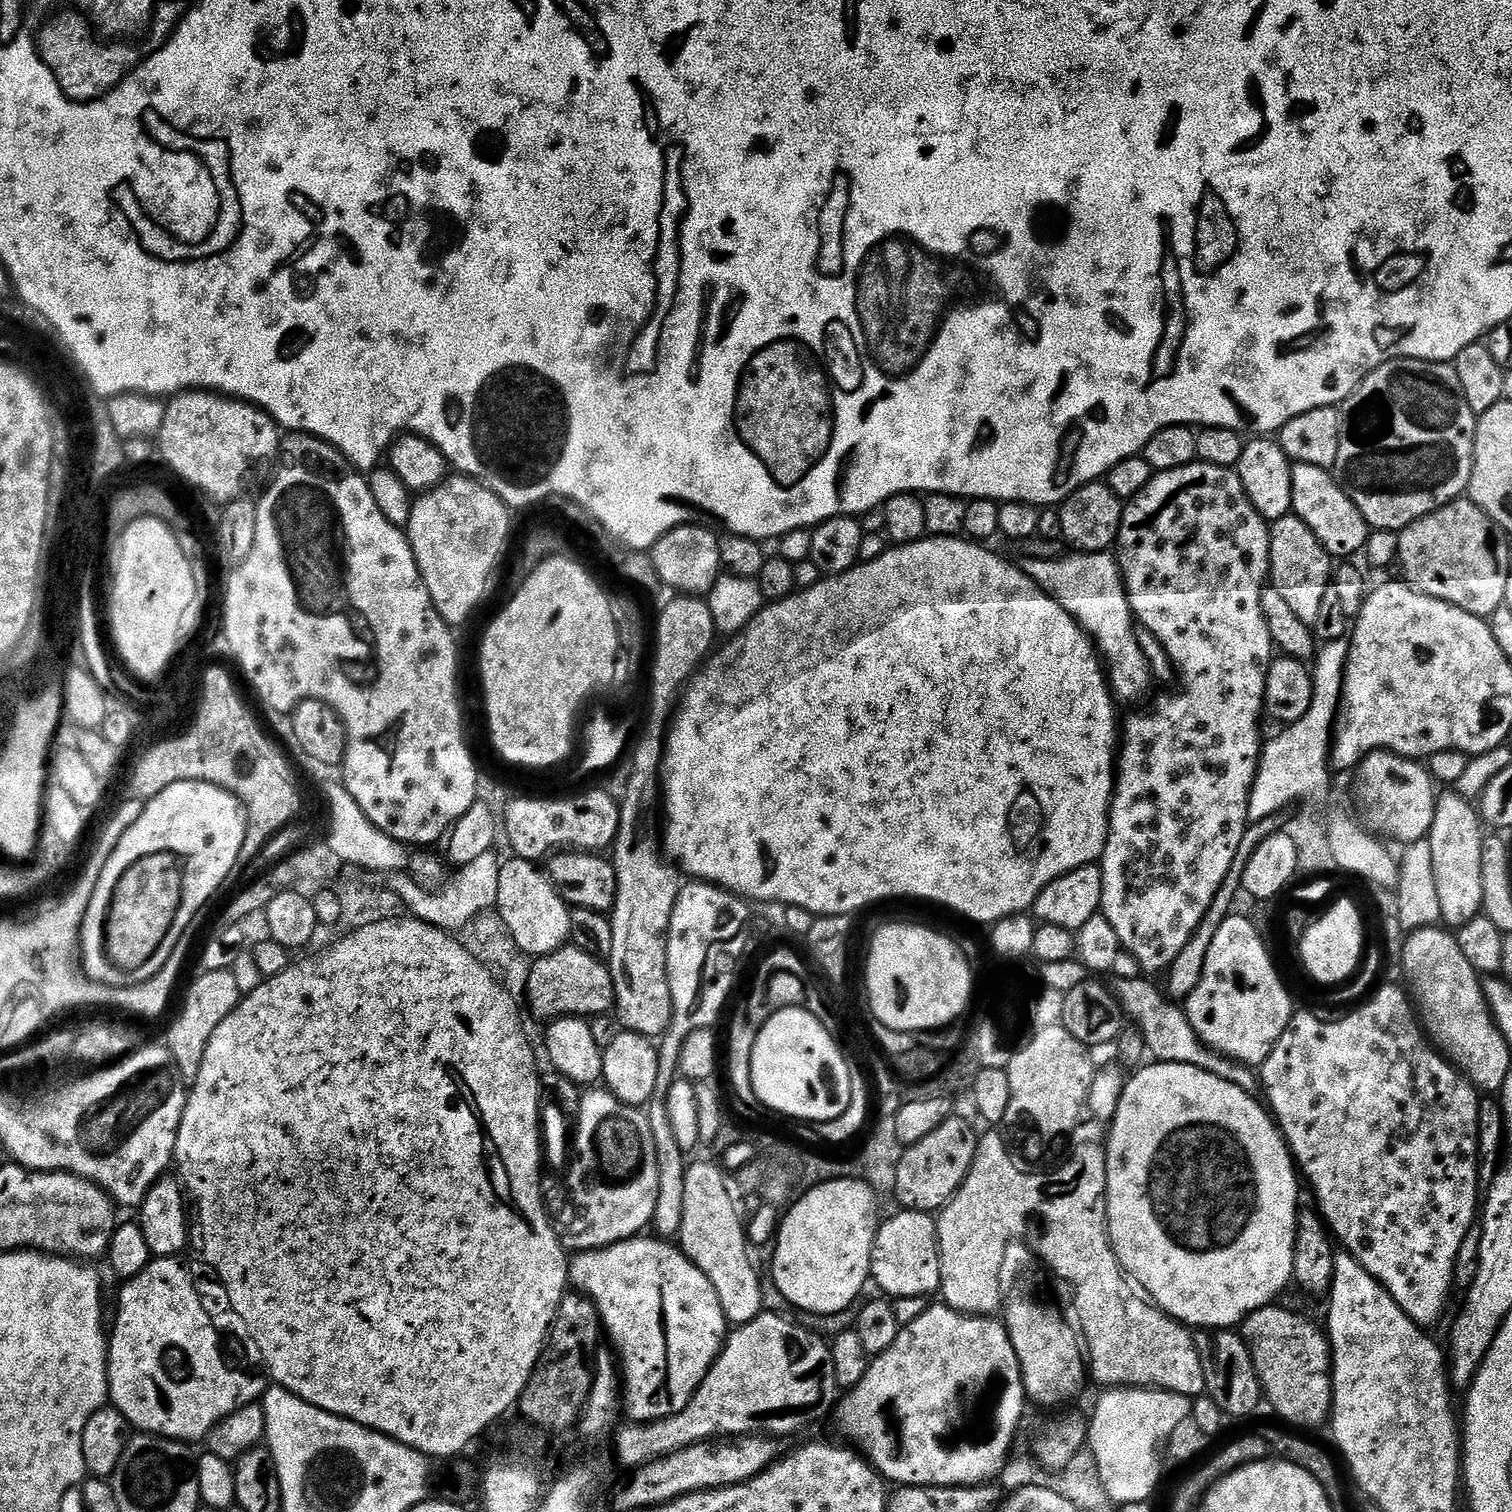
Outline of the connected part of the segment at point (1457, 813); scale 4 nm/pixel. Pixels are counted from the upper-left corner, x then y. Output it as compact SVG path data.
M1456 791L1444 792L1446 793L1442 792L1437 797L1436 812L1428 839L1432 846L1433 872L1440 900L1441 919L1447 927L1462 928L1481 913L1479 910L1486 900L1482 868L1486 836L1482 832L1482 820L1477 809Z

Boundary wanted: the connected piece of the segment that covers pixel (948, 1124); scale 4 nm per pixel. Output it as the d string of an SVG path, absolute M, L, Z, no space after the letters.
M953 1114L938 1126L938 1130L934 1130L934 1134L926 1134L922 1142L907 1145L896 1162L898 1178L894 1199L900 1203L899 1207L914 1212L939 1213L963 1186L974 1162L977 1139L978 1132L959 1114Z

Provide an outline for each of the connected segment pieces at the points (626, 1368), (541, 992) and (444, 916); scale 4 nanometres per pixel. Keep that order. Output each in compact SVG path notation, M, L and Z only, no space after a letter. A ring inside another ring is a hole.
M641 1234L633 1239L612 1244L609 1248L595 1248L592 1252L575 1253L568 1265L568 1279L571 1287L577 1293L587 1296L596 1305L603 1331L606 1336L612 1339L613 1346L611 1345L611 1347L618 1357L618 1368L622 1373L622 1408L625 1413L628 1411L629 1417L627 1419L638 1424L665 1420L686 1410L688 1403L700 1389L700 1383L706 1378L708 1371L712 1369L712 1364L719 1358L720 1351L724 1349L724 1342L730 1335L730 1323L724 1316L723 1308L719 1304L718 1294L715 1293L715 1288L711 1285L709 1278L706 1278L706 1274L693 1264L679 1247L673 1246L667 1240L659 1238L647 1240L646 1237L647 1235Z
M565 946L549 956L532 960L532 969L526 985L528 1008L543 1022L561 1018L593 1018L614 997L612 973L607 963L596 960L578 947Z
M488 851L479 855L474 862L461 867L457 876L445 879L439 890L422 885L409 875L407 871L397 870L383 877L383 887L391 891L406 909L412 908L411 915L417 920L424 920L436 928L458 930L466 926L475 916L496 908L498 898L498 878L500 877L501 857L495 856L495 851ZM440 891L441 892L436 892Z

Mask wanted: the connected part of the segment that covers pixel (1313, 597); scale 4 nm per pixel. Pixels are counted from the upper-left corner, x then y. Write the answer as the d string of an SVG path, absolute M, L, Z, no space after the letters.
M1295 514L1283 516L1271 525L1270 538L1270 573L1271 587L1286 598L1287 605L1294 610L1305 624L1315 625L1322 600L1334 580L1334 560L1318 542L1316 535Z

